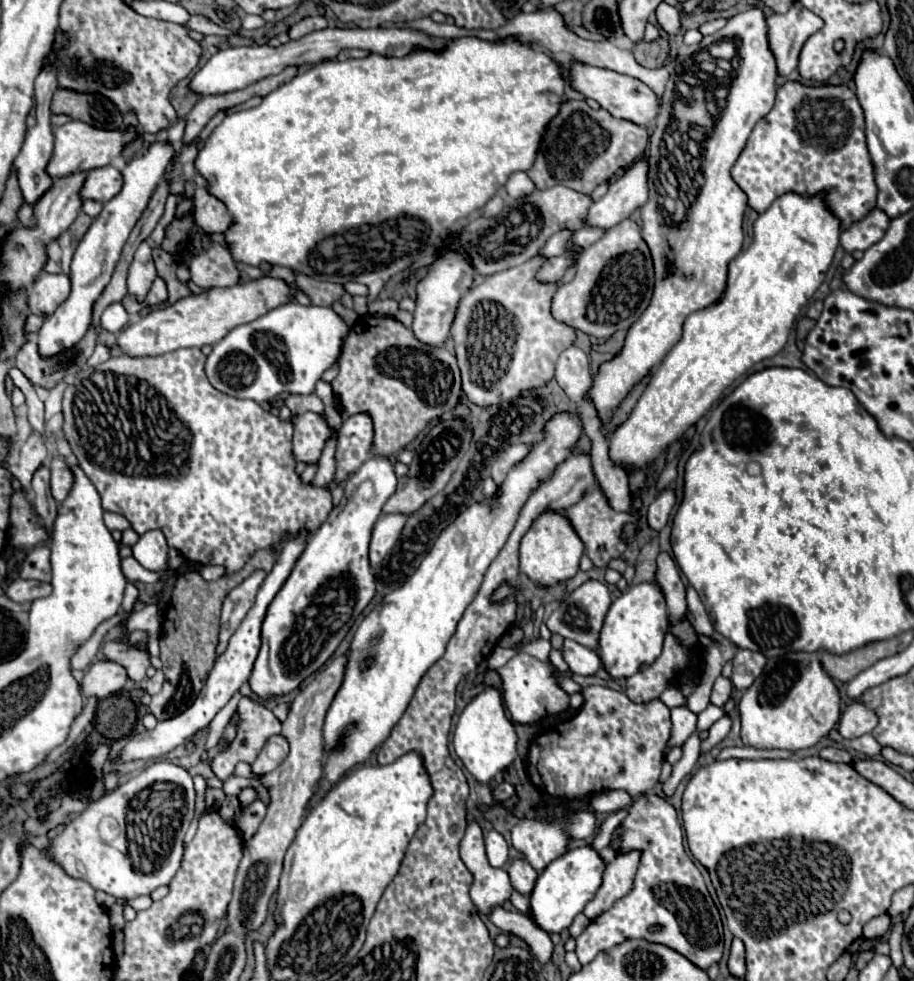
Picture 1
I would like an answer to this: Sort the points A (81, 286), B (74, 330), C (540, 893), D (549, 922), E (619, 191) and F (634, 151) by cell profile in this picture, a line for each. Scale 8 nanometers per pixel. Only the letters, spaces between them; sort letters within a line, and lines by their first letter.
A B
C D
E
F

